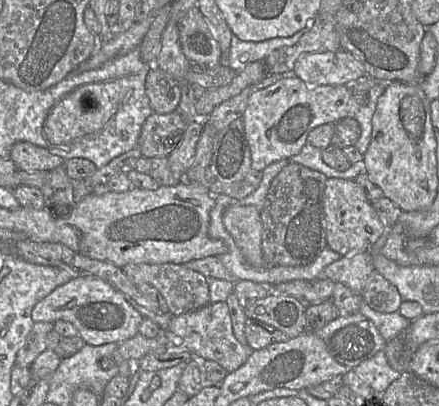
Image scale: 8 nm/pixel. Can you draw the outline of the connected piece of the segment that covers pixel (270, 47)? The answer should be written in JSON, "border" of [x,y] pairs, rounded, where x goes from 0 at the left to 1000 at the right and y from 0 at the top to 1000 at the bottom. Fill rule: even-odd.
{"border":[[[699,57],[690,71],[661,91],[626,91],[590,103],[551,101],[531,84],[522,128],[508,158],[519,160],[544,180],[565,158],[599,150],[620,126],[674,108],[683,91],[706,74],[706,69],[708,57]]]}

